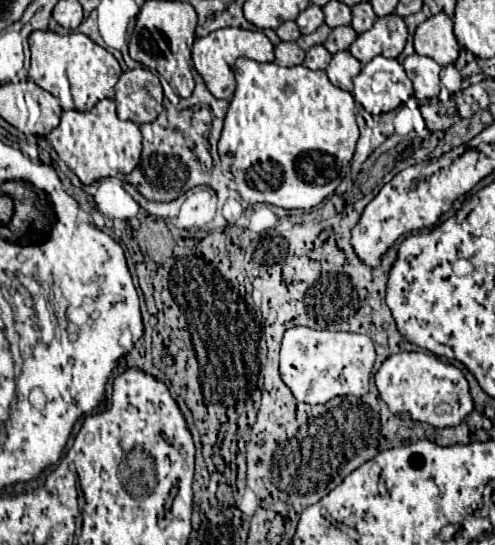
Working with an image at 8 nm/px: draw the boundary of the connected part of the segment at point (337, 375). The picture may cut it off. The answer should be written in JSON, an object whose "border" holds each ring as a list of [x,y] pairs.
{"border":[[[304,325],[286,329],[280,347],[280,377],[294,399],[308,405],[322,405],[334,397],[364,395],[374,365],[374,343],[368,335],[342,331],[316,331]]]}

